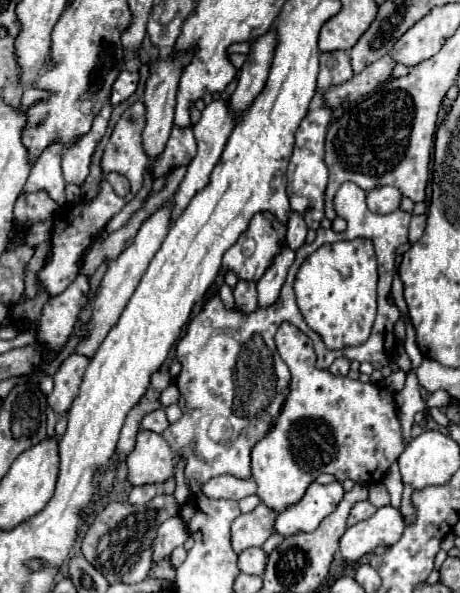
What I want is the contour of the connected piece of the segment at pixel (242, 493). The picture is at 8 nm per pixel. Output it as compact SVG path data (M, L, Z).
M232 475L214 477L202 485L202 493L210 499L244 499L256 493L256 483L252 479L236 479Z

